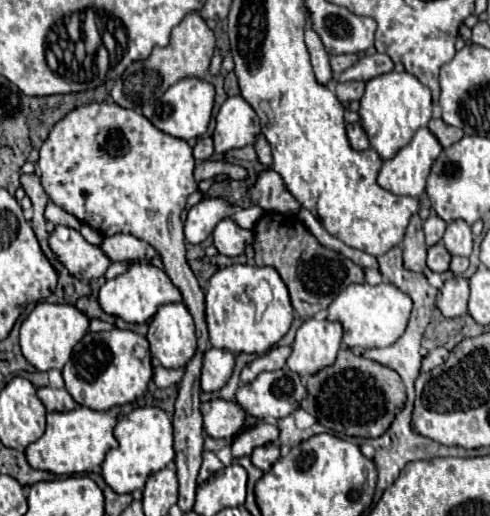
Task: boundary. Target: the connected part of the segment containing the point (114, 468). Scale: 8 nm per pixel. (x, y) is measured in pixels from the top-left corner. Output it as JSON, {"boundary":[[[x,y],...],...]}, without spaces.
{"boundary":[[[138,407],[122,415],[118,425],[114,427],[114,437],[120,445],[116,451],[108,451],[102,463],[104,481],[116,493],[132,493],[136,489],[142,489],[150,473],[160,471],[174,461],[172,431],[172,417],[160,407]]]}

